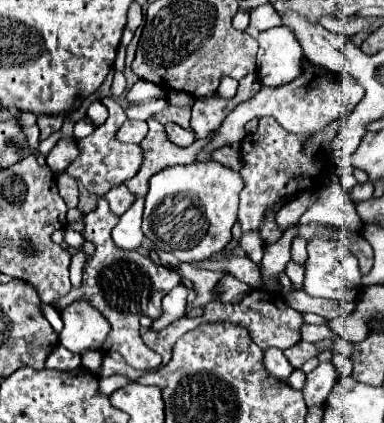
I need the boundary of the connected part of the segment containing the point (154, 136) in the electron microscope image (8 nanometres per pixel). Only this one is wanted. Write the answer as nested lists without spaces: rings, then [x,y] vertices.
[[[153,117],[147,119],[147,125],[149,125],[149,133],[141,141],[143,165],[137,171],[137,175],[125,183],[127,189],[137,197],[145,197],[147,183],[149,183],[149,177],[153,177],[153,173],[173,165],[189,165],[197,161],[199,149],[205,147],[209,141],[209,139],[203,139],[203,141],[195,141],[191,147],[177,147],[167,139],[165,129],[157,119]]]

